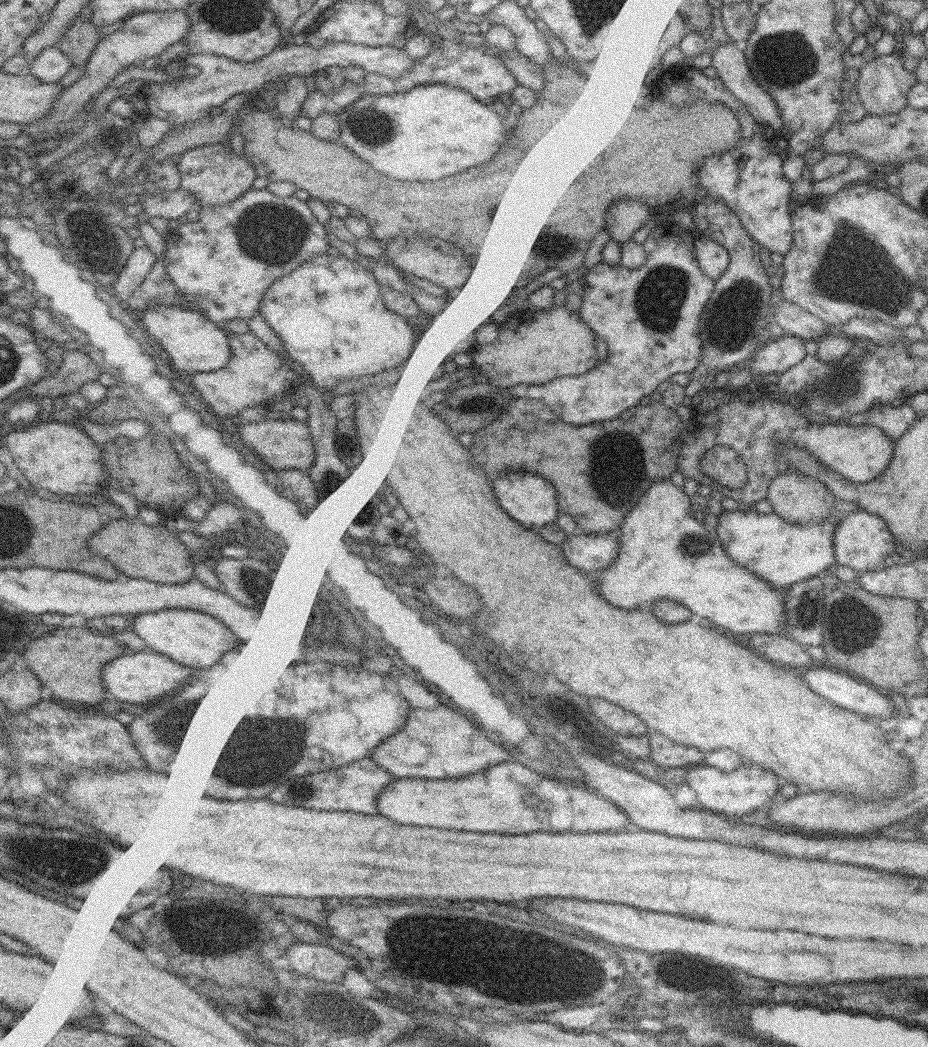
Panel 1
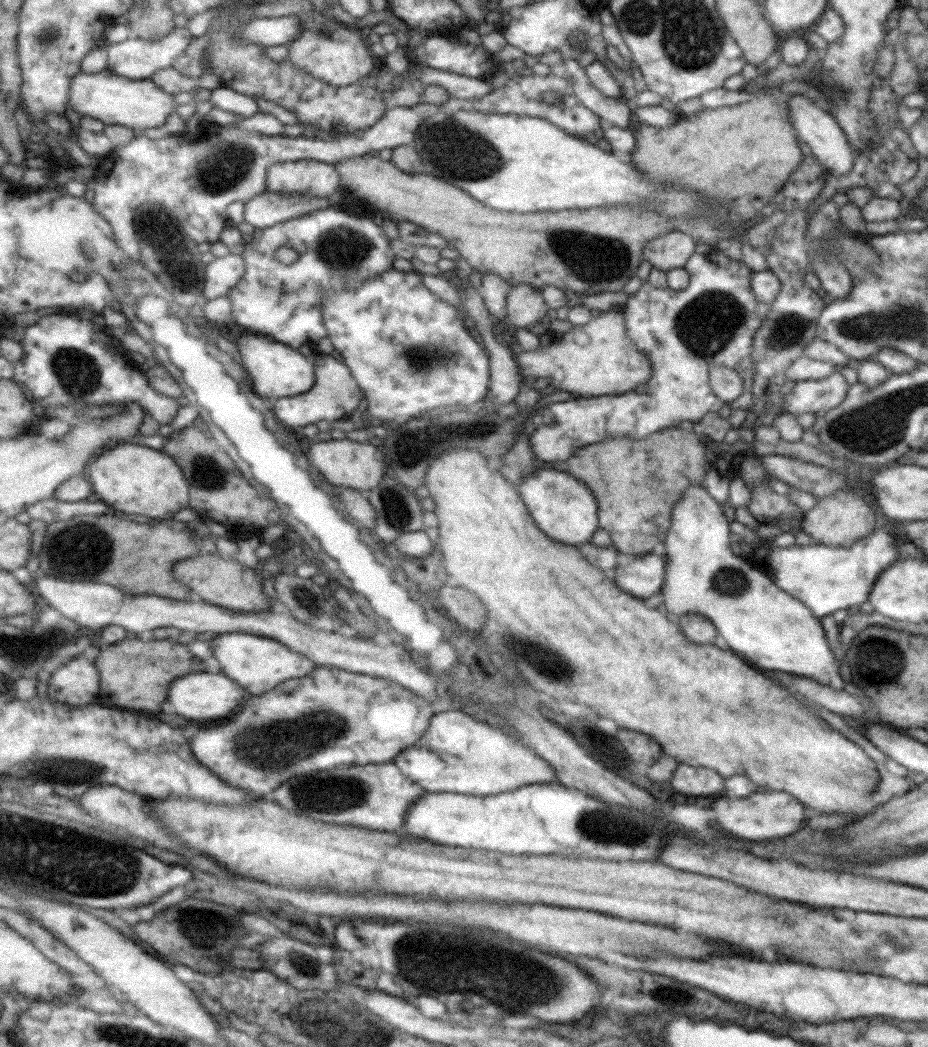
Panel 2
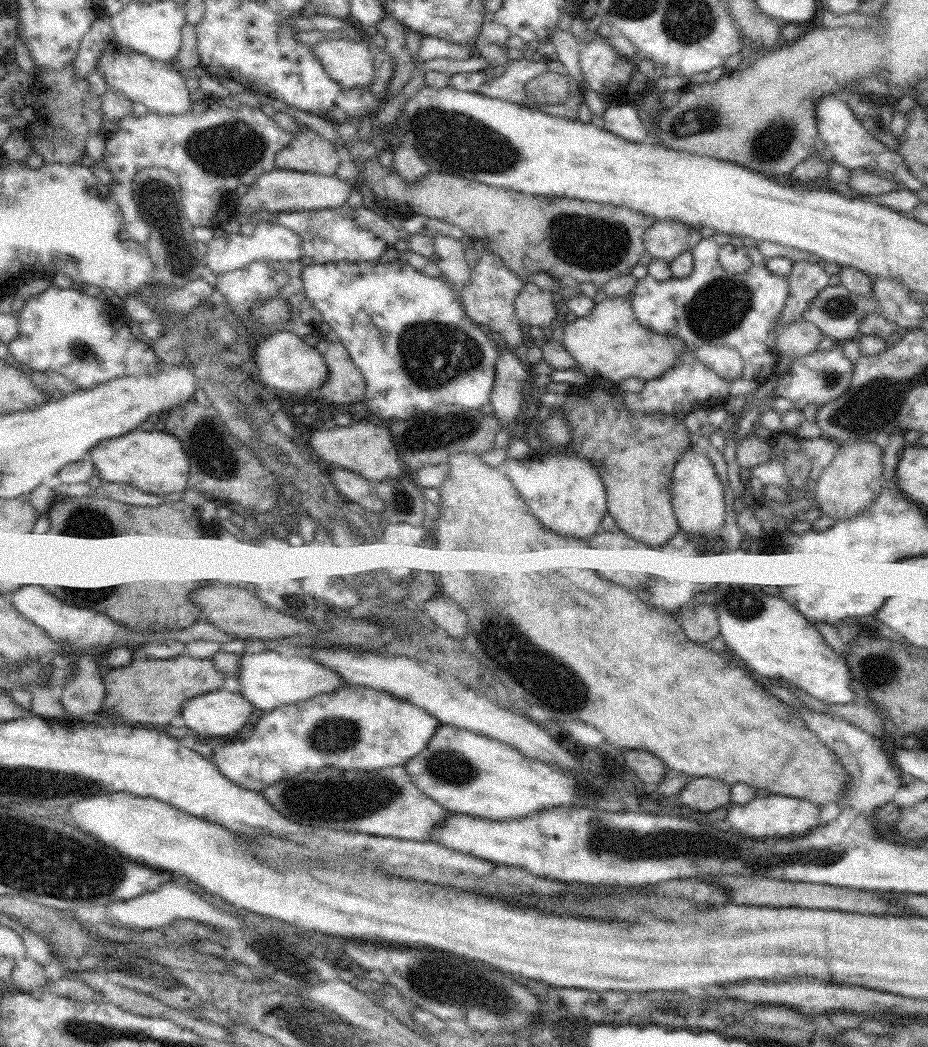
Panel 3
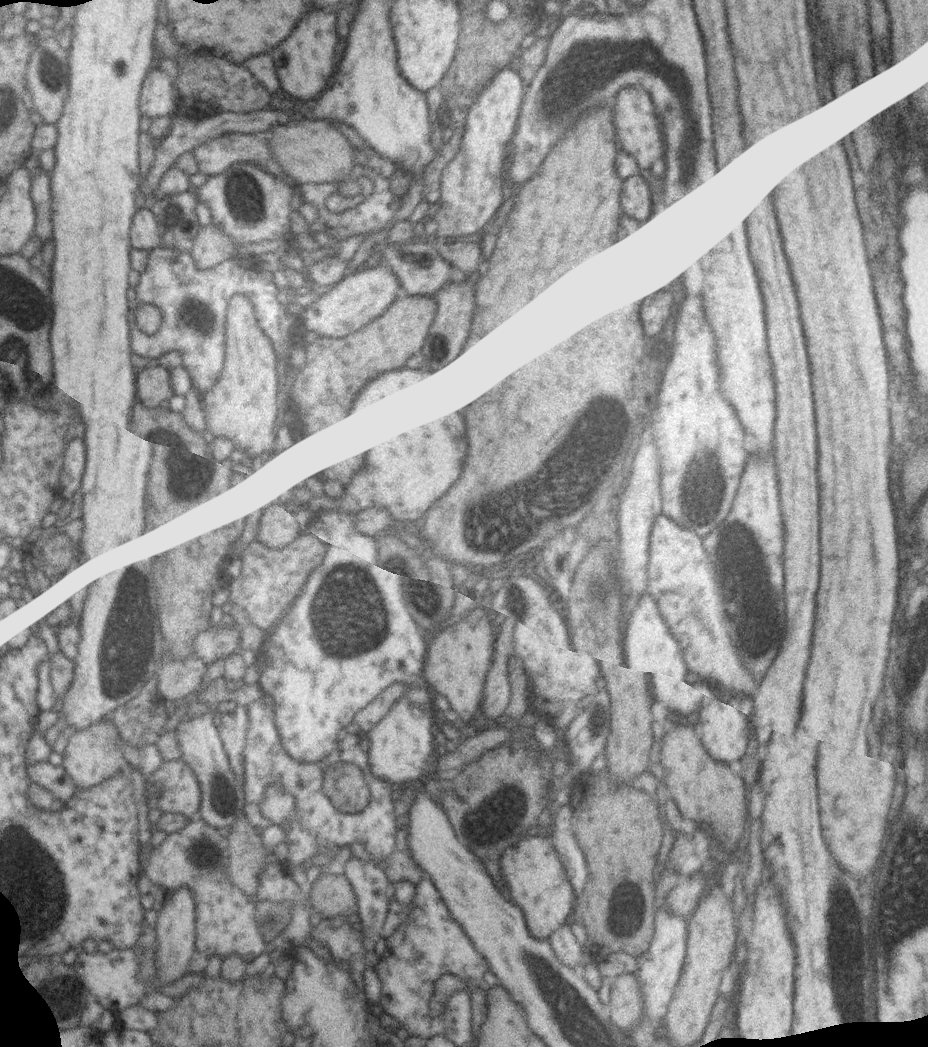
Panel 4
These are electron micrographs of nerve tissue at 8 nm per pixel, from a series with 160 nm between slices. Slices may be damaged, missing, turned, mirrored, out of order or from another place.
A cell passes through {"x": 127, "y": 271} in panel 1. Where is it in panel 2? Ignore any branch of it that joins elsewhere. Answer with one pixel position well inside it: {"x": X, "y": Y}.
{"x": 223, "y": 275}

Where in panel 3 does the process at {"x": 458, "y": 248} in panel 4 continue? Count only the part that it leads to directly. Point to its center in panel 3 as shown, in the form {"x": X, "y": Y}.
{"x": 700, "y": 623}

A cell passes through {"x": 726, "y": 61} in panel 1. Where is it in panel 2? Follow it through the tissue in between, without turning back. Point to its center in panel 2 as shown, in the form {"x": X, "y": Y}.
{"x": 815, "y": 126}

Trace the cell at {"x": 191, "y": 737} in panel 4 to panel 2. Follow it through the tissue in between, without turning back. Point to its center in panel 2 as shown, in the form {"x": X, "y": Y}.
{"x": 270, "y": 207}

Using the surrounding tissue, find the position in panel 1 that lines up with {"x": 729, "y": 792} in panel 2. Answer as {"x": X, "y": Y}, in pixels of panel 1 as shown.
{"x": 714, "y": 763}

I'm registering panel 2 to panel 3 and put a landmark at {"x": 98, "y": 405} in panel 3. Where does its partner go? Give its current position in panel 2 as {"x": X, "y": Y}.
{"x": 97, "y": 424}

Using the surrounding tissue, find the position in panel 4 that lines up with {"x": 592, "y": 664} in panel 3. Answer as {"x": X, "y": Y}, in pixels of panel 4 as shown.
{"x": 567, "y": 390}

